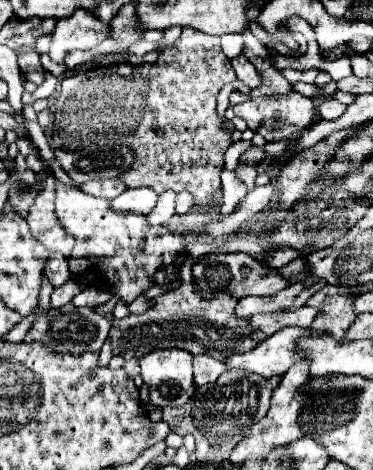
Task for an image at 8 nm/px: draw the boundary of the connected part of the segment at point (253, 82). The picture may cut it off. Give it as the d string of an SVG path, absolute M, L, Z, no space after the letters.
M241 54L241 56L233 58L231 62L233 62L233 68L235 68L237 78L239 78L245 86L249 86L249 88L257 88L257 86L261 84L259 72L257 72L257 68L253 66L253 62L251 62L247 56Z

